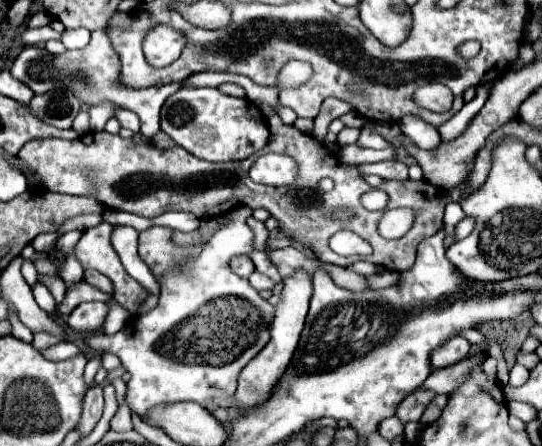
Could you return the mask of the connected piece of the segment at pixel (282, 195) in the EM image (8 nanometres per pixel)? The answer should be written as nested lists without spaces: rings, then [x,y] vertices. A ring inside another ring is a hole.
[[[278,115],[268,117],[268,125],[272,131],[270,143],[258,151],[260,155],[276,151],[276,153],[288,153],[298,163],[298,175],[292,183],[292,191],[286,187],[270,187],[254,183],[248,175],[252,163],[258,159],[254,153],[250,159],[242,161],[230,161],[230,163],[210,163],[204,159],[194,157],[182,147],[174,149],[158,149],[154,143],[150,145],[136,145],[132,139],[122,139],[120,135],[112,135],[106,131],[88,131],[86,135],[78,137],[78,141],[64,141],[64,139],[40,139],[30,141],[22,147],[18,157],[30,167],[32,175],[28,177],[30,187],[42,187],[46,191],[54,193],[68,193],[68,195],[92,195],[108,209],[128,211],[146,219],[154,219],[168,209],[180,209],[190,211],[200,219],[210,219],[224,215],[232,207],[248,205],[250,209],[262,207],[266,209],[278,223],[284,235],[290,239],[296,239],[316,251],[318,259],[324,263],[348,267],[360,257],[342,257],[332,253],[328,247],[328,239],[344,229],[344,227],[360,227],[362,229],[350,229],[358,233],[362,239],[366,239],[372,245],[372,257],[374,265],[380,265],[388,271],[406,271],[414,265],[416,259],[416,247],[420,241],[436,235],[442,227],[442,215],[446,201],[442,197],[442,189],[420,179],[404,179],[404,181],[382,181],[382,191],[388,193],[388,209],[392,207],[412,207],[416,211],[416,223],[406,233],[406,253],[398,253],[398,241],[388,241],[378,233],[378,221],[384,211],[366,211],[360,203],[360,195],[370,191],[370,185],[364,181],[364,177],[344,163],[340,163],[336,157],[332,157],[324,145],[320,145],[312,135],[300,133],[292,125],[284,125]],[[322,177],[332,177],[336,187],[332,191],[322,191],[318,187],[318,181]],[[334,209],[350,209],[354,213],[348,221],[336,221],[330,219],[330,213]]]

